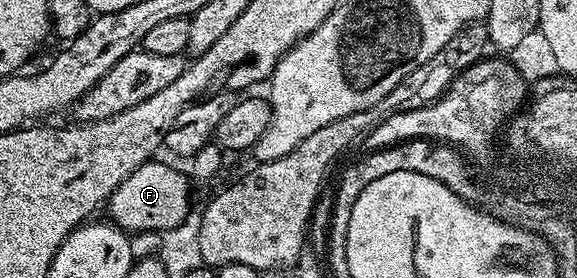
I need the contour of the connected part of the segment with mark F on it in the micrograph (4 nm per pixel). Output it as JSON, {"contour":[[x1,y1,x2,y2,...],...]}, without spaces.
{"contour":[[153,158,148,163,138,166,130,178,126,178,114,190,106,201,106,209,111,223,117,224,129,234,138,232,164,233,168,229,177,228,190,215,188,209,188,184,190,180,183,172,171,168,168,164,159,164,159,159]]}

